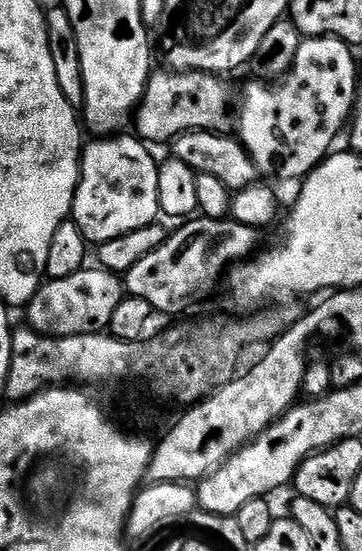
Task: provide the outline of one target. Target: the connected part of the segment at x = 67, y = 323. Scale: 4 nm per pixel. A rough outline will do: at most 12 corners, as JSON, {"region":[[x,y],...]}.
{"region":[[102,266],[47,280],[25,312],[46,336],[110,329],[125,284]]}

